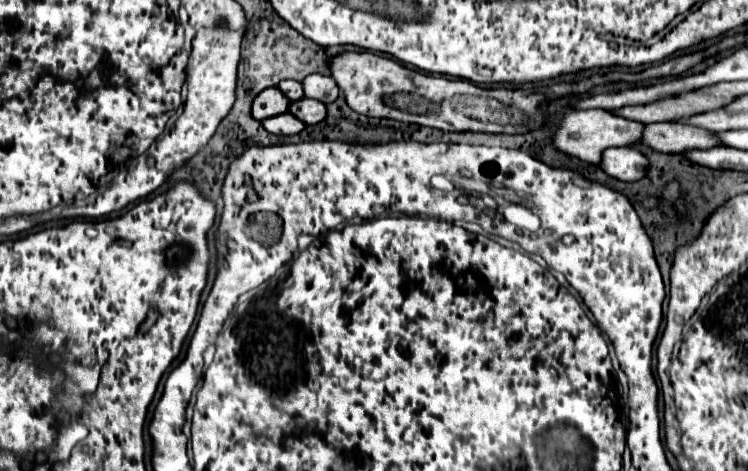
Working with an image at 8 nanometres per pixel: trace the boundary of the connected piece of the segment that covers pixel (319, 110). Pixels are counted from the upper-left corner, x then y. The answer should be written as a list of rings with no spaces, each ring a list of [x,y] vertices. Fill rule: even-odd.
[[[300,98],[294,100],[288,108],[290,114],[294,114],[298,120],[302,120],[304,124],[318,124],[324,120],[326,116],[326,106],[318,100],[310,100],[310,98]]]

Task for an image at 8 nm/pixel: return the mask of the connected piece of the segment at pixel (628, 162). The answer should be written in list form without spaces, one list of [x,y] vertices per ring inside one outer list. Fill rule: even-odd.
[[[620,146],[620,148],[606,148],[602,152],[602,160],[600,160],[600,168],[616,178],[616,180],[624,180],[624,182],[634,182],[640,180],[646,174],[648,168],[648,160],[634,148],[630,146]]]

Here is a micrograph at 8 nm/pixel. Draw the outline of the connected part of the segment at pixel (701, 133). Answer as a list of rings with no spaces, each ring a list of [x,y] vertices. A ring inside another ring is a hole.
[[[672,122],[646,124],[642,130],[640,144],[666,154],[682,154],[692,148],[712,148],[718,146],[712,132]]]

